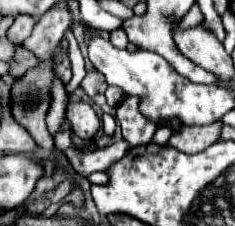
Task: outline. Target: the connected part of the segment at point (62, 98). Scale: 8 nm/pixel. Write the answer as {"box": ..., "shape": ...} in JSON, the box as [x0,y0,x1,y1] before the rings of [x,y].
{"box":[46,79,68,135],"shape":[[[60,79],[54,81],[52,85],[52,103],[50,103],[50,111],[48,111],[48,117],[46,117],[46,123],[48,123],[48,131],[54,135],[62,121],[64,121],[64,113],[66,113],[66,105],[68,105],[68,95],[64,91],[64,85]]]}

